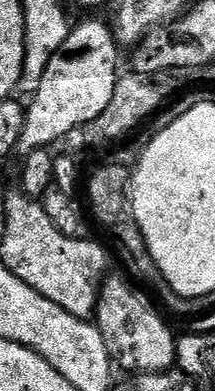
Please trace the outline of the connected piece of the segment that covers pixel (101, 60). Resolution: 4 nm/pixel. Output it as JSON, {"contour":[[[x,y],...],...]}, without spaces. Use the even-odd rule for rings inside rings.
{"contour":[[[83,20],[72,27],[61,50],[49,62],[45,78],[41,78],[41,86],[26,105],[27,117],[19,139],[20,153],[50,149],[50,144],[69,135],[78,124],[91,124],[93,118],[97,118],[97,114],[101,114],[105,106],[109,106],[115,83],[121,75],[121,69],[115,65],[119,60],[119,51],[121,48],[110,23]]]}

